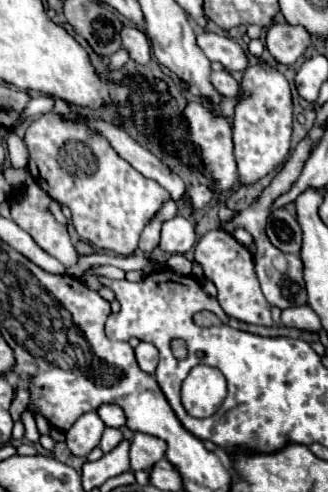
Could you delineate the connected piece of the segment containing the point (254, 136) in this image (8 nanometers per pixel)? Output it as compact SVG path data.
M267 63L247 67L241 85L245 91L245 99L241 99L235 109L233 143L235 143L235 161L239 167L239 181L243 185L249 185L271 173L289 155L293 105L291 105L291 87L285 75L279 69L269 67Z

